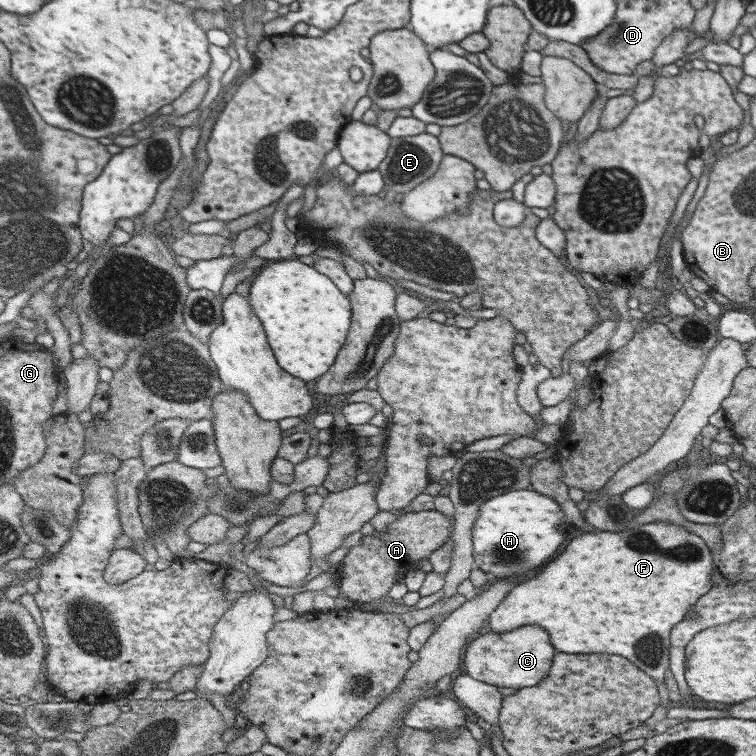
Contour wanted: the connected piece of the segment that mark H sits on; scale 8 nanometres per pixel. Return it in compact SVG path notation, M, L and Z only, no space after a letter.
M521 489L485 500L473 521L471 536L474 563L498 579L523 576L527 570L547 560L563 544L567 526L563 522L563 512L552 498L545 498L533 489Z

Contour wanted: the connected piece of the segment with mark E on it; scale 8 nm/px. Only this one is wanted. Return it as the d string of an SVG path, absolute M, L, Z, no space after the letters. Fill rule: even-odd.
M425 132L415 136L390 138L390 145L385 158L376 169L381 174L383 184L389 190L391 189L396 193L404 195L417 184L421 184L425 179L429 179L429 176L433 176L443 155L438 138Z

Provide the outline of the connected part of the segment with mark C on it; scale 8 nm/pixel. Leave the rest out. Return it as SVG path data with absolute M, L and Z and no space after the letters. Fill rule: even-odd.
M520 626L509 632L493 632L478 635L464 655L465 675L495 687L521 688L538 685L552 667L556 652L549 644L549 636L539 626Z

